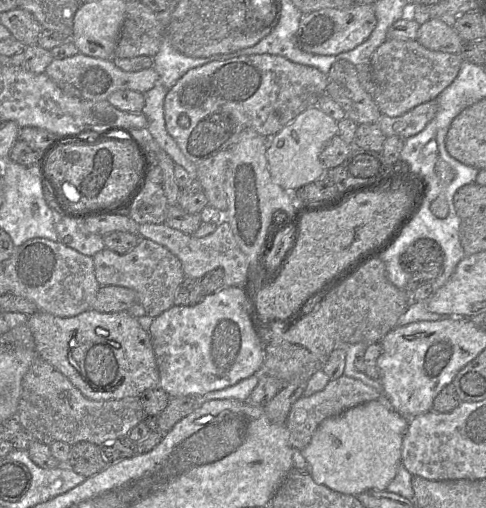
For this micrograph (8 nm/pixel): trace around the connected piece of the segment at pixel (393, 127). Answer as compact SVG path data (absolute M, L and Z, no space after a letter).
M434 99L397 117L381 115L377 125L386 137L398 136L405 140L421 132L434 118L437 110L437 100Z

